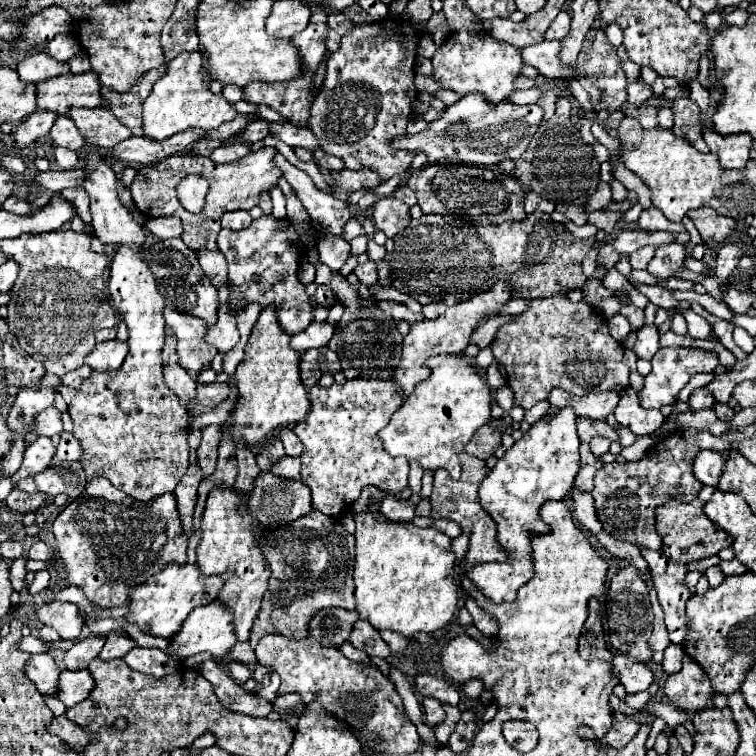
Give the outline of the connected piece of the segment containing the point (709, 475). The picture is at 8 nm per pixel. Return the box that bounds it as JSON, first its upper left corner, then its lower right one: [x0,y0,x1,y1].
[693,450,721,486]

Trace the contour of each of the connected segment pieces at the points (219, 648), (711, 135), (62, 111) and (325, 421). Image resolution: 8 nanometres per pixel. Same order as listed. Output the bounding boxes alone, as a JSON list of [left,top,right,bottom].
[[167,602,237,660],[703,112,753,170],[35,72,101,116],[293,380,409,518]]

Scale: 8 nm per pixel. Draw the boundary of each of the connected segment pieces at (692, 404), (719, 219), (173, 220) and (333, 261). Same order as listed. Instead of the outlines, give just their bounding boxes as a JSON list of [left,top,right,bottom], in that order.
[[689,388,715,412],[689,208,735,248],[147,216,181,238],[317,234,351,270]]

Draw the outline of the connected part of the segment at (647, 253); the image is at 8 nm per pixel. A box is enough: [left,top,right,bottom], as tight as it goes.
[629,246,655,268]

